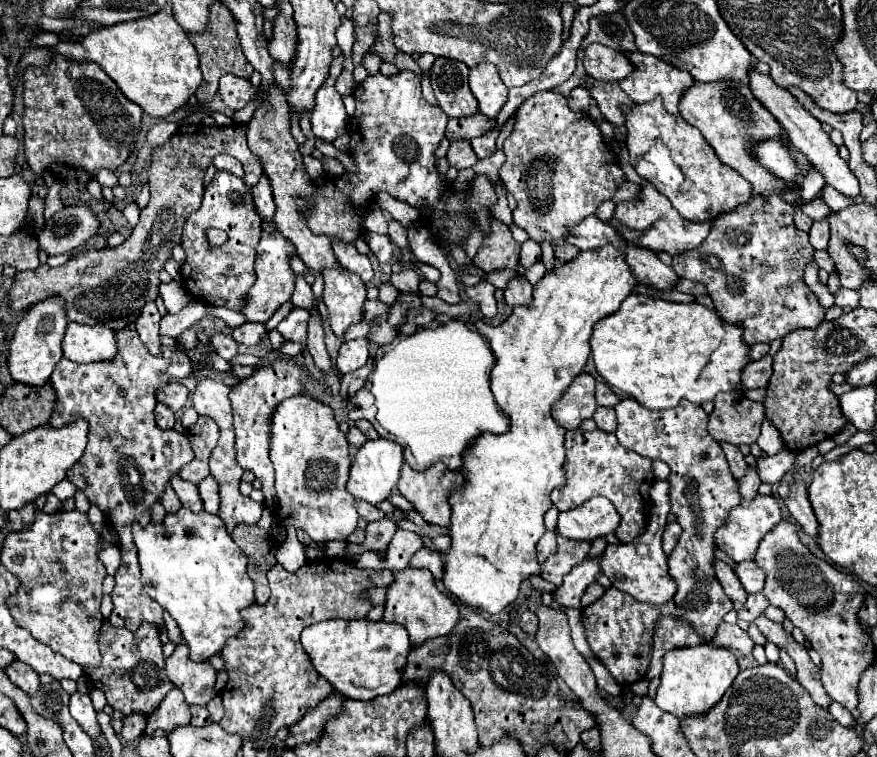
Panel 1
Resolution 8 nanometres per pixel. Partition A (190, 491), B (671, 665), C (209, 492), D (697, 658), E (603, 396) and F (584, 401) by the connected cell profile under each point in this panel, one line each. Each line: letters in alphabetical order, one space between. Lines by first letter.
A
B D
C
E
F

